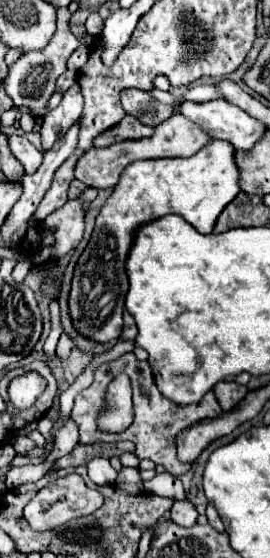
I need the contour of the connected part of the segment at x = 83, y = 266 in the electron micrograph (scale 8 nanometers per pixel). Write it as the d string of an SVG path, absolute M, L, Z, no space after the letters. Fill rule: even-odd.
M212 140L190 158L142 160L126 166L114 192L96 216L96 228L74 272L70 316L78 332L98 342L120 336L124 296L128 292L124 260L136 226L166 214L180 214L198 232L212 232L218 214L240 192L240 168L236 166L234 154L236 148L228 140Z

